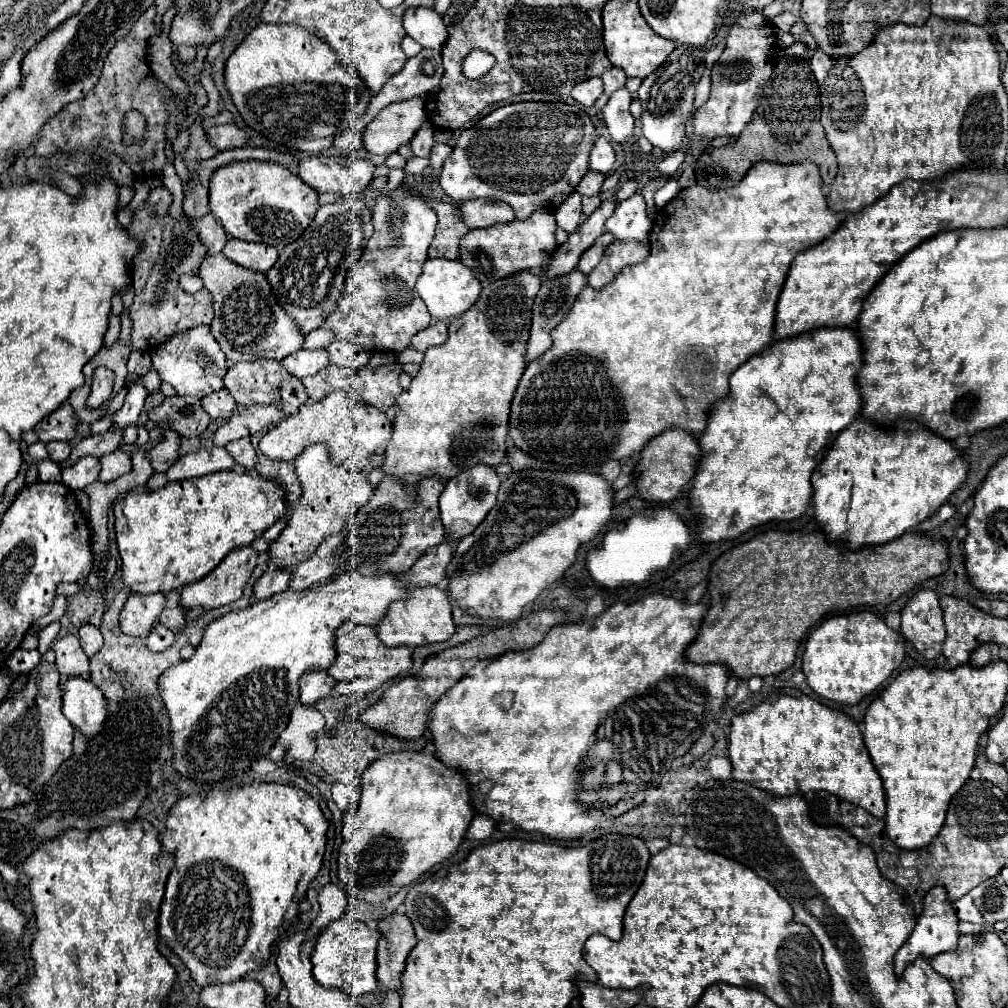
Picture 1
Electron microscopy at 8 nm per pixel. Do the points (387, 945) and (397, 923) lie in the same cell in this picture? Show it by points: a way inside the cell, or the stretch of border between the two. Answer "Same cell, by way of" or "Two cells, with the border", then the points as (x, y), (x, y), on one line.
Same cell, by way of (396, 938)

